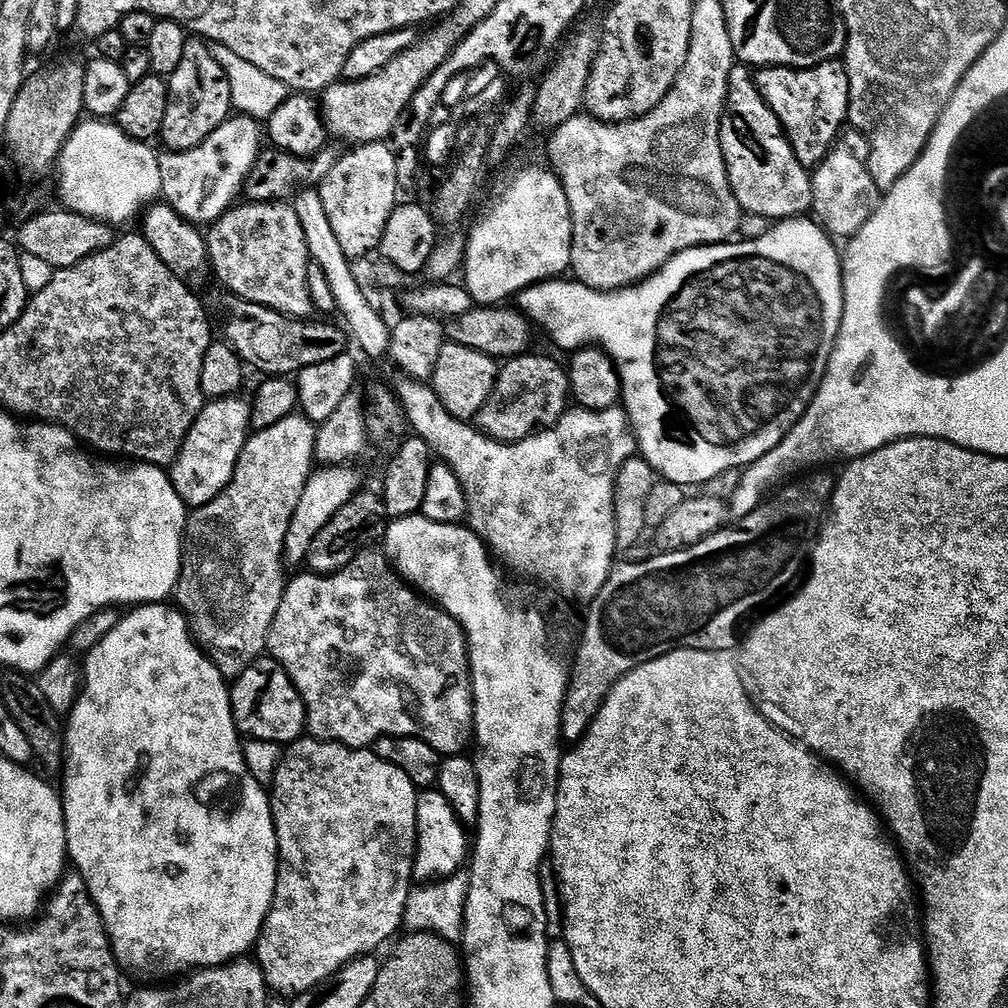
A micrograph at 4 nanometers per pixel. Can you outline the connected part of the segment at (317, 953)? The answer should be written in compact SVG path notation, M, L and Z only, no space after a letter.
M301 738L291 745L290 751L276 765L275 777L270 784L272 802L272 820L276 824L276 841L280 847L278 871L276 873L276 893L268 916L264 919L264 929L256 939L254 949L255 963L264 972L265 985L273 993L281 992L287 998L295 998L302 992L317 988L325 980L335 976L351 960L359 956L375 953L396 931L401 931L404 922L404 911L410 891L414 886L413 868L416 864L416 806L418 789L416 783L398 766L386 762L377 756L375 751L363 748L348 748L345 744L337 744L328 740Z

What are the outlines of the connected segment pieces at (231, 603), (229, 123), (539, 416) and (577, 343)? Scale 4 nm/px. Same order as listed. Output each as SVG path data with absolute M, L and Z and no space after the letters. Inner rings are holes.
M291 414L282 418L274 426L269 429L262 429L255 434L249 435L247 444L241 452L241 457L238 458L237 468L233 472L232 481L221 491L218 497L214 498L210 503L206 503L195 509L188 518L188 526L186 529L185 539L185 557L184 565L181 568L180 580L177 584L177 589L174 593L174 598L177 607L188 617L189 628L192 630L192 635L200 634L199 638L195 639L195 643L204 649L205 655L212 660L220 671L219 675L224 678L235 678L241 676L252 664L257 663L265 655L268 647L268 635L270 634L270 626L276 617L276 611L280 605L279 597L283 596L286 587L286 575L284 576L284 568L280 565L280 560L284 556L284 539L287 536L288 524L292 520L292 515L295 508L298 506L299 499L302 498L304 487L308 482L309 476L314 471L312 460L317 459L316 454L316 433L317 425L312 423L303 414Z
M232 118L225 120L224 124L218 130L214 130L199 146L186 152L169 153L160 159L163 199L179 216L191 224L208 226L216 223L239 199L245 179L255 164L255 154L240 149L240 126L234 120Z
M514 356L503 361L490 398L477 416L477 425L503 444L517 444L535 432L556 428L570 408L569 369L548 356Z
M781 219L771 225L769 232L764 232L753 240L737 239L735 242L702 244L688 248L669 258L653 276L632 285L631 288L621 288L618 292L596 292L572 278L546 279L538 284L531 284L520 292L518 308L537 329L545 328L549 338L558 347L565 348L568 354L585 346L599 346L603 349L618 365L622 381L622 404L629 413L634 414L639 455L669 484L708 484L711 480L718 479L723 472L732 472L735 468L746 469L749 464L774 450L787 438L788 432L799 422L813 400L824 374L826 357L830 351L828 319L832 316L832 324L838 326L844 317L841 253L838 248L836 252L832 245L833 237L815 219L800 219Z

